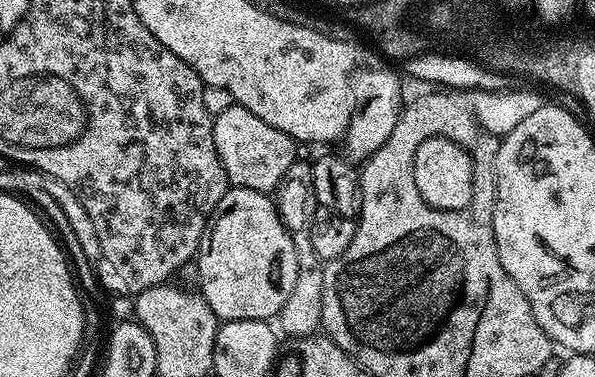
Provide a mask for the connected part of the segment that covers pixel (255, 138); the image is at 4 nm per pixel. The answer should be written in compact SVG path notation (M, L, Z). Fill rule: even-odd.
M228 105L225 111L217 110L212 128L216 152L226 169L231 186L265 193L275 192L282 177L286 177L286 169L297 162L296 140L282 133L282 129L274 129L274 125L266 125L262 117L254 117L250 109Z

